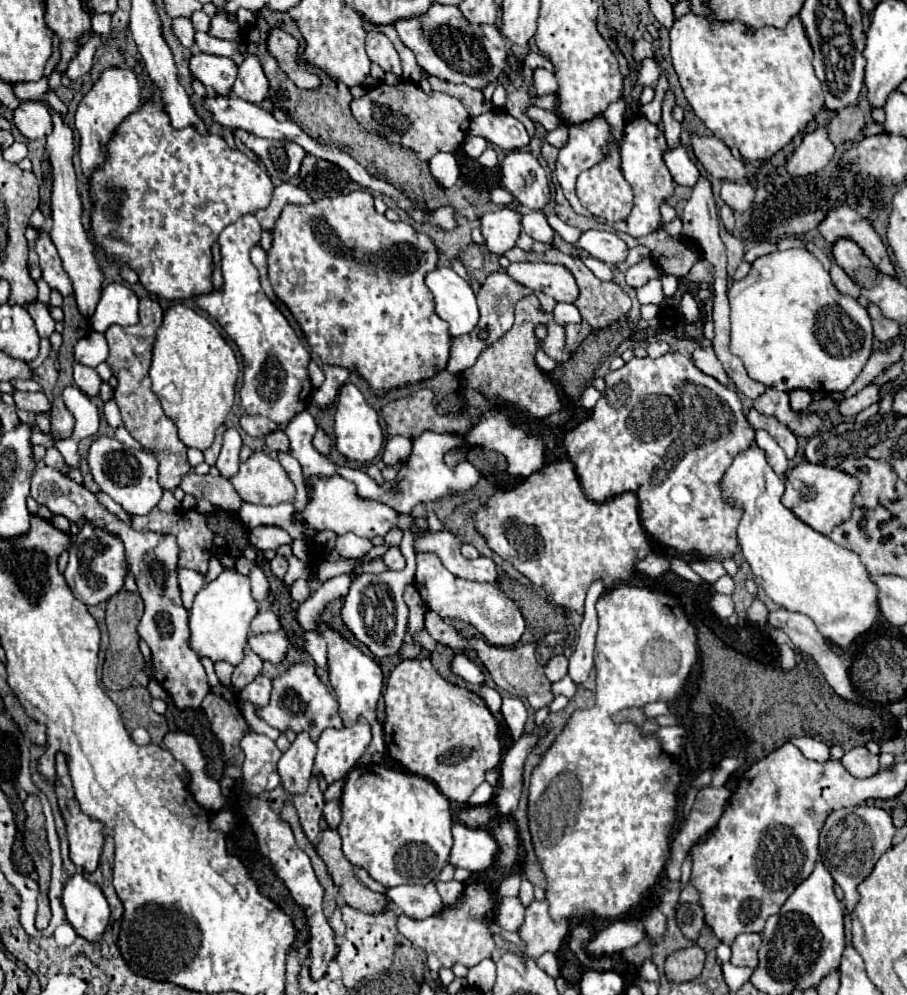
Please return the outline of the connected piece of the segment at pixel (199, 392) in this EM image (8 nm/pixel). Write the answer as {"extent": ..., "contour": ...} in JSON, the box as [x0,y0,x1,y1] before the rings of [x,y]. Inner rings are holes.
{"extent":[151,304,239,450],"contour":[[[183,304],[165,312],[153,348],[151,390],[179,428],[179,440],[187,448],[205,450],[213,444],[215,430],[225,422],[233,406],[237,376],[239,364],[233,348],[205,316]]]}

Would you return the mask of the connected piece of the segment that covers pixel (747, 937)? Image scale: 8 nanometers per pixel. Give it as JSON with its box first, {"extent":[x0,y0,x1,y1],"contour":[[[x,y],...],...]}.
{"extent":[731,932,761,968],"contour":[[[751,932],[751,934],[739,934],[735,938],[735,942],[731,944],[731,950],[733,950],[731,964],[755,968],[757,962],[759,962],[759,958],[757,958],[759,946],[761,946],[761,934],[755,934],[755,932]]]}

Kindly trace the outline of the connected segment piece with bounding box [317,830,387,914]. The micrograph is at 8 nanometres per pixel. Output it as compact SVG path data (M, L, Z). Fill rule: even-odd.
M333 830L333 842L319 842L317 850L319 856L325 860L329 874L339 888L339 894L345 898L345 902L351 908L367 914L381 914L383 910L387 910L387 896L369 890L355 876L351 862L345 858L341 850L341 838L335 830Z

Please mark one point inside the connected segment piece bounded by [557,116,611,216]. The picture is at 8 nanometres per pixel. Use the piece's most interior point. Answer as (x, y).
(586, 142)

